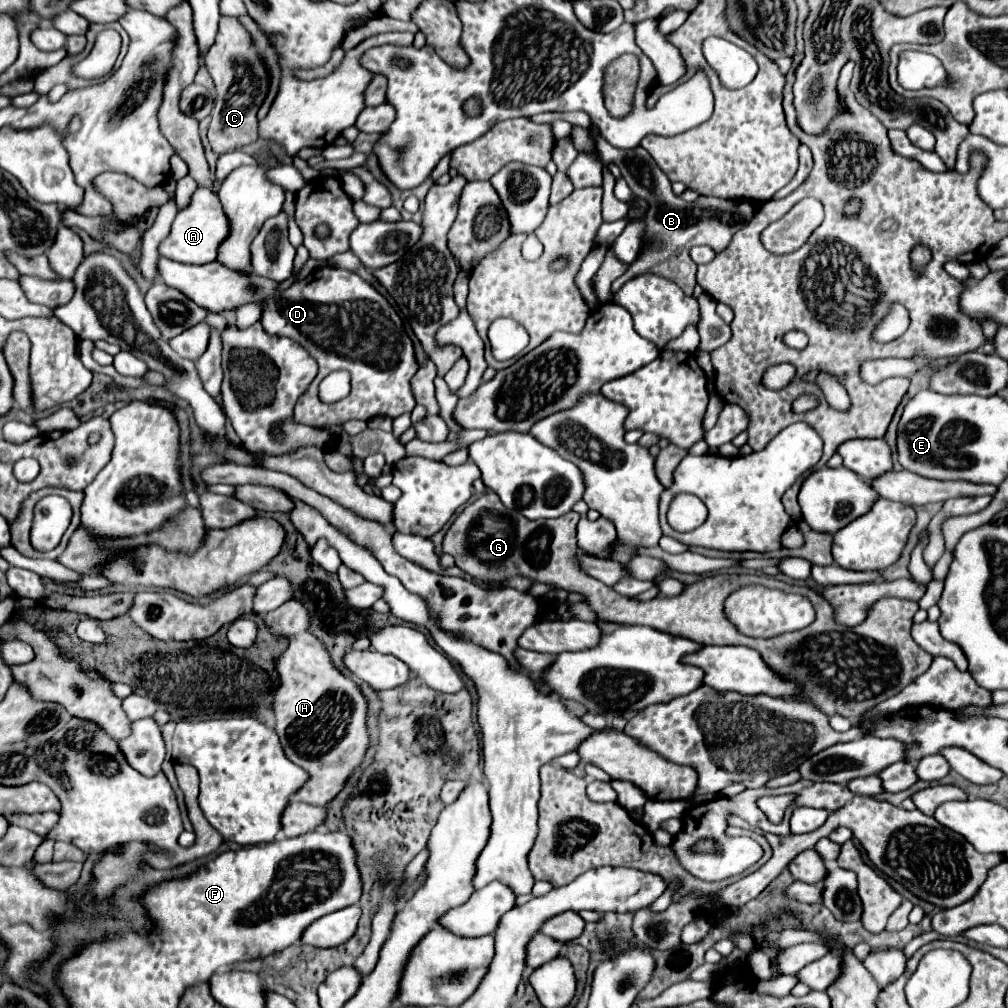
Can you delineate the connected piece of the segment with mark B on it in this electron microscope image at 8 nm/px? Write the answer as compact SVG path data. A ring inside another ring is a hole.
M594 130L594 140L598 142L598 150L602 152L604 164L610 164L610 162L616 164L620 168L626 184L630 186L630 190L638 198L644 198L648 202L646 234L650 238L654 238L654 240L658 238L662 242L662 246L656 246L654 250L642 252L638 256L638 260L630 264L626 274L622 274L612 284L612 292L618 292L618 288L622 288L628 280L650 272L650 274L672 280L674 284L678 284L684 290L684 294L692 296L694 286L696 286L696 264L688 256L688 250L692 246L710 246L716 254L722 252L730 244L732 236L740 228L744 228L744 224L748 224L748 220L752 220L758 204L754 204L752 200L724 200L724 198L716 198L716 196L698 196L696 202L688 204L672 192L668 176L664 176L664 172L660 172L658 164L652 160L652 156L648 156L648 152L644 152L642 146L636 146L630 150L614 148L596 130Z

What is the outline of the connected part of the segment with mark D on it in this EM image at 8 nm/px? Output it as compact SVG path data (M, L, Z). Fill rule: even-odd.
M160 258L158 278L168 286L184 292L200 308L216 314L256 302L262 306L260 322L264 332L270 336L292 338L310 352L310 356L318 362L318 374L304 396L300 396L296 402L296 422L306 426L344 424L352 418L396 418L414 410L410 378L418 370L418 364L412 342L390 302L356 272L322 266L310 272L304 280L292 282L286 290L278 290L276 280L256 276L254 272L238 272L220 262L190 266ZM334 370L350 372L352 392L340 402L324 404L318 398L318 384Z

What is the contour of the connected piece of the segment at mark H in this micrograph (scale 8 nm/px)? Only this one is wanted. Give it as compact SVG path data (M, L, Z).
M290 600L268 612L264 622L274 634L290 636L288 650L276 660L280 686L274 692L274 714L276 734L280 736L286 756L310 774L310 780L294 794L294 800L326 806L346 786L370 746L366 732L368 700L360 686L342 676L334 666L328 648L306 630L310 618L300 600Z

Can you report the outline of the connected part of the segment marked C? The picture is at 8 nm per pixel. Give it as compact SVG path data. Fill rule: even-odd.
M222 16L220 30L216 36L216 42L210 46L210 50L204 56L204 64L216 84L216 106L212 112L212 122L208 128L208 140L216 154L226 154L230 150L236 150L240 146L246 146L258 138L258 108L262 106L266 92L268 92L268 70L264 62L260 60L250 32L242 26L242 22L234 16ZM238 64L244 64L248 74L238 76Z

